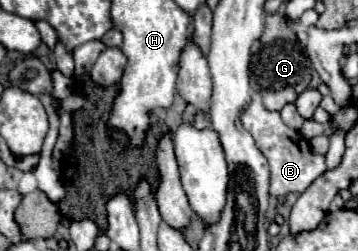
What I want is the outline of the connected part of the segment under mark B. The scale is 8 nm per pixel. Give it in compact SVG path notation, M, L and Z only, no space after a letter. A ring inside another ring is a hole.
M260 94L252 96L248 110L242 114L242 126L254 136L256 146L270 162L270 194L272 196L284 196L290 192L302 194L318 176L322 176L328 170L324 156L314 154L306 138L302 138L298 132L284 126L278 112L268 112L262 106Z

